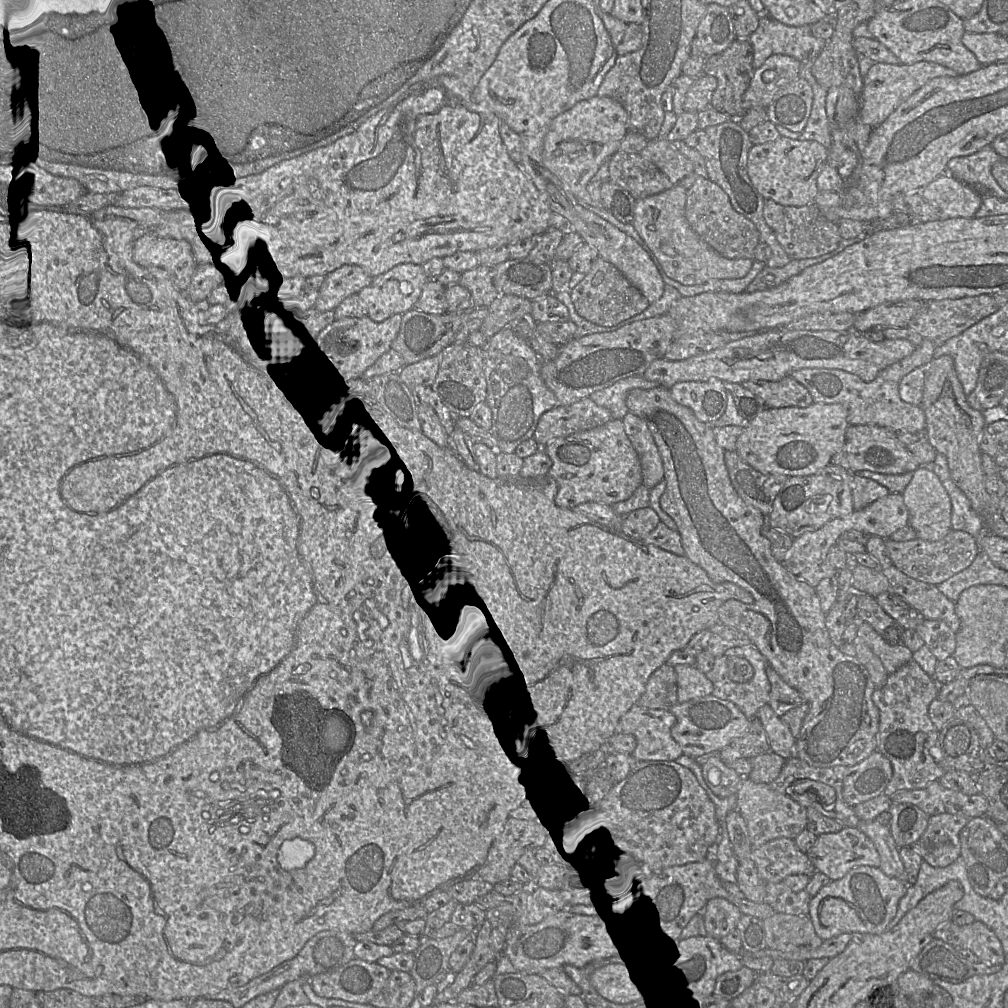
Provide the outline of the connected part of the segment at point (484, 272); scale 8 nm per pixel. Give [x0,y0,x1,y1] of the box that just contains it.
[459,265,499,309]

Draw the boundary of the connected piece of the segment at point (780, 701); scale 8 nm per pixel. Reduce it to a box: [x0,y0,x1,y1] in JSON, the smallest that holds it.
[766,666,805,718]

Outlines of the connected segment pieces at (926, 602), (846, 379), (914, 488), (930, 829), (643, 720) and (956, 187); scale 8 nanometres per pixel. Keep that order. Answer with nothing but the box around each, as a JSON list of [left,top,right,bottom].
[[880,566,960,633],[789,338,935,433],[902,466,952,542],[910,813,968,867],[615,704,683,761],[920,173,982,220]]

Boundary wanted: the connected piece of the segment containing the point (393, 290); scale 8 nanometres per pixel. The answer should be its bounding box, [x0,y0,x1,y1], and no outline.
[357,263,427,322]

